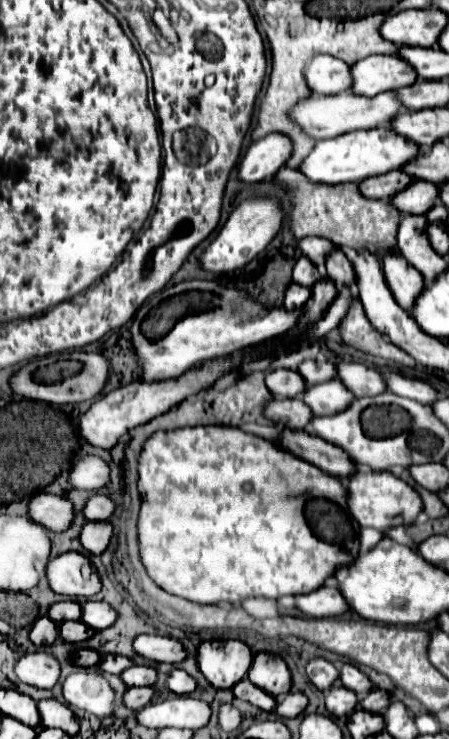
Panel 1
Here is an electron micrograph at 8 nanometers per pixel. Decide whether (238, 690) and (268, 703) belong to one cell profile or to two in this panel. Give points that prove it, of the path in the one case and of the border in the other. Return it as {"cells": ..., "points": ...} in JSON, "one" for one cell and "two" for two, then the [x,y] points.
{"cells":"one","points":[[253,693]]}

